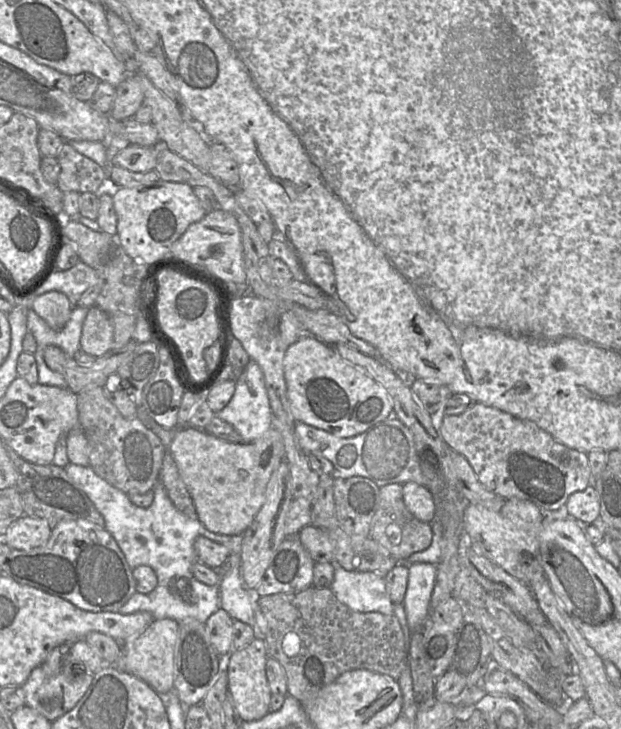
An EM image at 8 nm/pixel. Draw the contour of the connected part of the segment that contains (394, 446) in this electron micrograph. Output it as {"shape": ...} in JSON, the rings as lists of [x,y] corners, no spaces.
{"shape":[[[394,415],[350,438],[339,438],[305,423],[295,422],[294,437],[302,452],[321,456],[333,464],[334,479],[361,476],[372,480],[379,487],[415,482],[427,488],[427,479],[419,465],[413,435]]]}

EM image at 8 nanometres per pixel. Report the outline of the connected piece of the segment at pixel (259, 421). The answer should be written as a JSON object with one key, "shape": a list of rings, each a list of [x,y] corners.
{"shape":[[[251,360],[235,382],[235,392],[229,403],[215,416],[229,423],[242,439],[242,443],[253,442],[272,427],[272,412],[265,387],[263,373],[258,364]]]}

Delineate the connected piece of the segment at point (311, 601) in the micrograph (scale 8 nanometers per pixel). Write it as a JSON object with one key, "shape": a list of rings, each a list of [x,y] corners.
{"shape":[[[309,587],[295,593],[274,594],[268,596],[255,596],[255,612],[259,609],[266,620],[266,631],[261,632],[262,638],[266,644],[267,655],[269,658],[277,660],[287,670],[287,674],[292,680],[293,698],[300,701],[310,701],[321,689],[333,683],[341,674],[351,670],[367,670],[389,676],[398,680],[407,666],[407,654],[405,652],[404,633],[398,619],[394,615],[383,615],[379,612],[359,613],[351,610],[345,604],[340,602],[330,588],[327,587]]]}

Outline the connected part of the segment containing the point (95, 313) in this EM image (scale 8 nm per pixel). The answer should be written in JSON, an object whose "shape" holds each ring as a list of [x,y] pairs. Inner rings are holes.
{"shape":[[[97,306],[88,308],[82,324],[80,351],[100,357],[112,349],[113,326],[110,318]]]}

